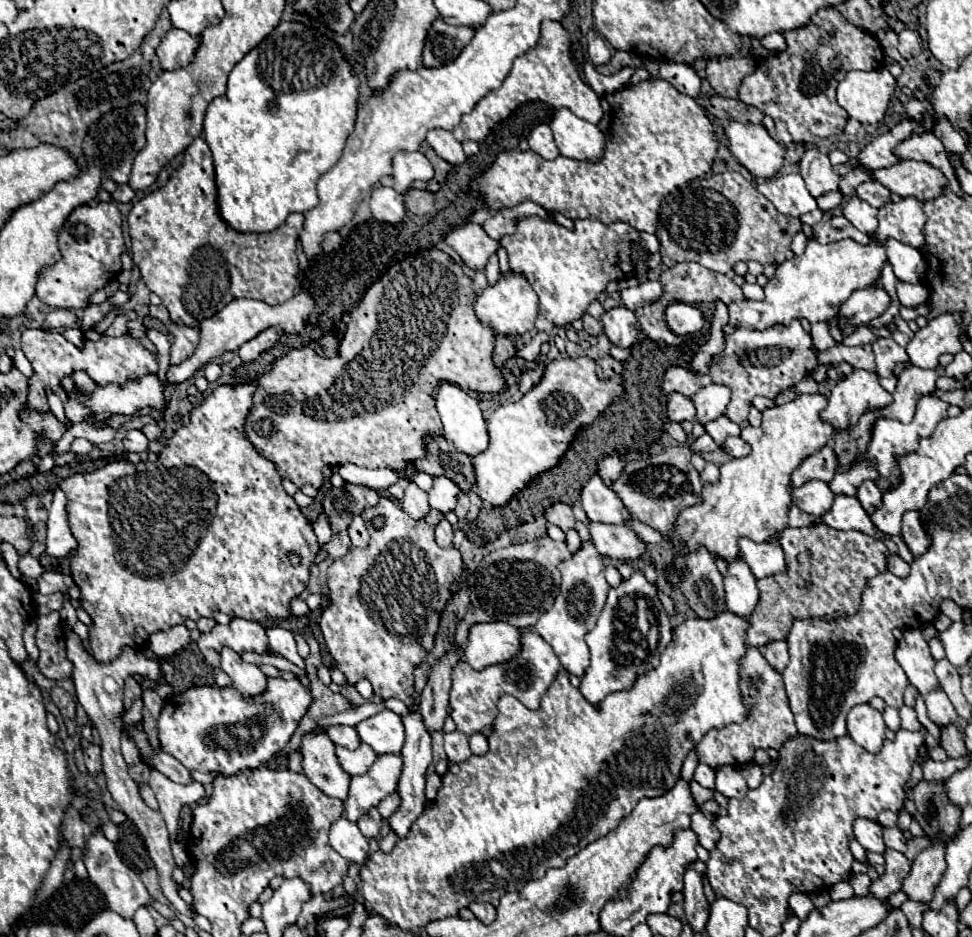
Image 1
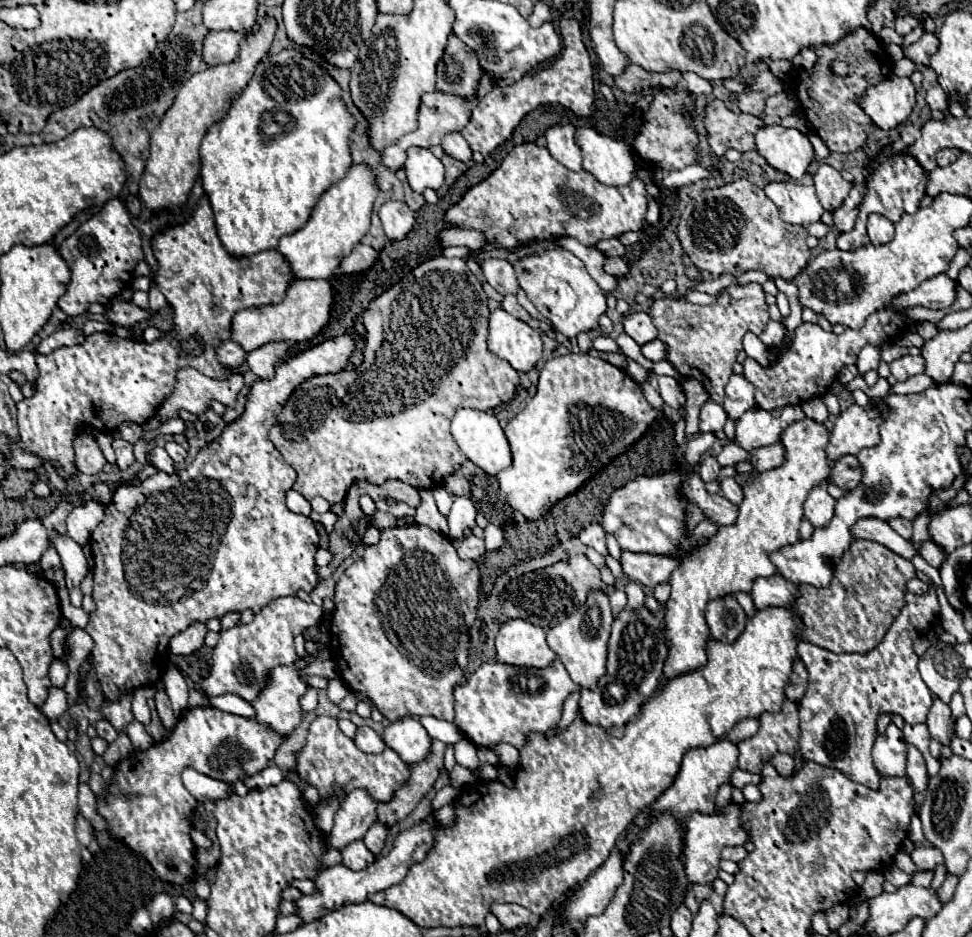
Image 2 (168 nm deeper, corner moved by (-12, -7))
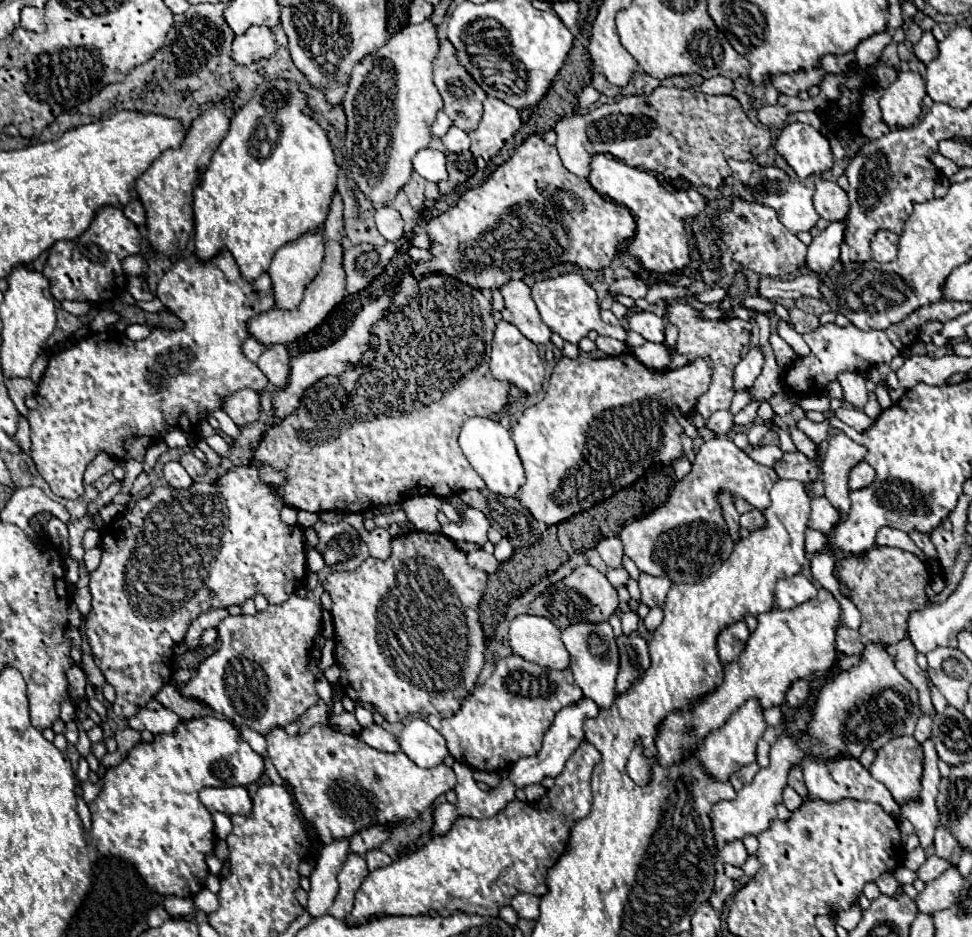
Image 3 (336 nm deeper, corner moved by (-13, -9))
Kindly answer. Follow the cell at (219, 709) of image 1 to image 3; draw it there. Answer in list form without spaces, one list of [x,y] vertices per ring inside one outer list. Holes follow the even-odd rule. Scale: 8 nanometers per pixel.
[[[212,715],[208,717],[198,717],[198,719],[190,719],[190,721],[182,721],[174,733],[162,733],[156,735],[152,743],[138,743],[126,757],[122,763],[110,767],[106,771],[104,777],[104,787],[98,793],[98,797],[88,805],[90,813],[92,813],[92,829],[90,829],[90,843],[102,853],[102,855],[114,855],[120,859],[130,861],[138,873],[142,875],[142,879],[148,883],[148,887],[152,887],[154,891],[158,891],[160,895],[176,895],[176,897],[194,897],[202,887],[204,887],[204,879],[208,875],[208,865],[206,865],[206,855],[214,849],[214,823],[212,823],[212,815],[210,811],[200,803],[198,799],[198,791],[202,787],[230,787],[230,785],[250,785],[254,781],[260,779],[260,775],[264,773],[264,759],[240,737],[240,733],[236,731],[236,727],[226,721],[226,719],[216,719]]]

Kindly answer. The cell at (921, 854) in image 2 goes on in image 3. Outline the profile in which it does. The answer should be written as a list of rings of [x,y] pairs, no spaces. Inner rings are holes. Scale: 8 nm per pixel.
[[[938,827],[934,835],[934,855],[938,855],[940,859],[948,859],[954,849],[954,837],[950,835],[950,831],[942,831],[942,827]]]

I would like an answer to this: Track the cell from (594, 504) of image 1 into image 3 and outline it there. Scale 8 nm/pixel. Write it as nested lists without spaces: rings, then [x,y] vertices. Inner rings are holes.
[[[716,437],[712,441],[706,441],[698,449],[696,461],[694,461],[690,473],[676,483],[676,487],[672,489],[668,501],[662,507],[652,509],[650,513],[642,515],[638,519],[626,521],[622,525],[622,529],[618,533],[618,539],[622,543],[622,551],[644,573],[668,577],[674,583],[696,583],[698,579],[704,579],[706,575],[714,573],[728,559],[728,555],[730,555],[730,551],[734,547],[734,541],[728,535],[728,529],[724,533],[724,517],[722,517],[722,511],[720,511],[714,495],[722,489],[722,491],[728,491],[732,497],[736,497],[736,495],[744,497],[748,503],[752,503],[756,509],[762,511],[762,509],[766,509],[770,505],[768,491],[770,491],[770,487],[774,485],[776,479],[778,479],[778,475],[774,473],[772,467],[754,463],[742,449],[738,449],[732,443],[732,439],[718,439]]]

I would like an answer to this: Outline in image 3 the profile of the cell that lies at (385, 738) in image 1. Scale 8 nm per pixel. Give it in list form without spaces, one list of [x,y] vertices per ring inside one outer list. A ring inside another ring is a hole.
[[[410,719],[400,735],[400,749],[418,767],[436,767],[441,763],[441,742],[444,737],[434,731],[424,719]]]

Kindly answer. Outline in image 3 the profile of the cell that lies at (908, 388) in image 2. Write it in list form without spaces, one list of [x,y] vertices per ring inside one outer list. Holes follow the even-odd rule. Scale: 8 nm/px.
[[[868,393],[868,403],[864,405],[862,411],[864,411],[868,417],[872,417],[872,419],[878,417],[878,413],[880,413],[882,409],[880,409],[880,403],[878,403],[878,399],[876,399],[874,393]]]

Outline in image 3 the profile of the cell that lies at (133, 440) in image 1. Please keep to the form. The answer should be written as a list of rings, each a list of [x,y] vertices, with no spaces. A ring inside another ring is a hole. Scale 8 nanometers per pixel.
[[[168,461],[168,463],[164,463],[162,473],[164,473],[164,479],[166,479],[172,487],[176,487],[176,489],[188,489],[188,487],[192,485],[190,475],[186,473],[186,469],[184,469],[178,461]]]

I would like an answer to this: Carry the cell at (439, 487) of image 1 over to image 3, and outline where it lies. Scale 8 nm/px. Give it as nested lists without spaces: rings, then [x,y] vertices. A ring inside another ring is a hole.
[[[464,507],[460,511],[460,519],[456,523],[448,523],[442,527],[442,533],[446,537],[450,537],[454,543],[476,543],[476,545],[484,545],[488,541],[486,533],[488,533],[488,519],[474,507]]]

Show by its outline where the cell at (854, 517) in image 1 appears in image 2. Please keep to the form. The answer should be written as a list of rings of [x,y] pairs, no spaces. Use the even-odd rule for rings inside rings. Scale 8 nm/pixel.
[[[875,517],[859,519],[853,525],[853,533],[857,539],[869,539],[869,541],[881,543],[905,559],[913,559],[915,555],[919,555],[919,551],[913,547],[913,543],[903,539],[899,533],[895,533],[887,521],[881,521]]]

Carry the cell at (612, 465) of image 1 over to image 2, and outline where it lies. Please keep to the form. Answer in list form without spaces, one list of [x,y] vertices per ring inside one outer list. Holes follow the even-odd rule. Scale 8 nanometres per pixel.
[[[701,433],[701,435],[697,435],[695,439],[691,439],[689,441],[689,447],[687,447],[687,451],[685,451],[685,463],[689,463],[689,465],[695,465],[703,455],[705,455],[705,451],[715,443],[715,435],[713,433]]]

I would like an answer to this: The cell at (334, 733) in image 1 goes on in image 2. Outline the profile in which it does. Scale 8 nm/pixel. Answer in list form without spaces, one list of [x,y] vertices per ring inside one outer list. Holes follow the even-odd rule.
[[[367,725],[357,729],[355,745],[359,749],[363,749],[365,753],[381,753],[385,749],[385,741],[381,739],[381,735],[377,731],[373,731],[371,727],[367,727]]]

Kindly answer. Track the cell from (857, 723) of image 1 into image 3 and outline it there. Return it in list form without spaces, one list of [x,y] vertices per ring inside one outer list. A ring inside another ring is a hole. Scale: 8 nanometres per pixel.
[[[900,735],[878,749],[870,765],[874,779],[884,783],[896,803],[918,797],[918,779],[922,775],[922,747],[910,735]]]

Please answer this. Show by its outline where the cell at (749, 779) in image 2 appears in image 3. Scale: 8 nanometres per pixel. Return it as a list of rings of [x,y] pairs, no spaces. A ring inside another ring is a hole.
[[[784,787],[784,791],[782,791],[782,803],[788,807],[788,809],[798,809],[800,805],[802,805],[802,799],[800,799],[800,795],[792,789],[792,787]]]

